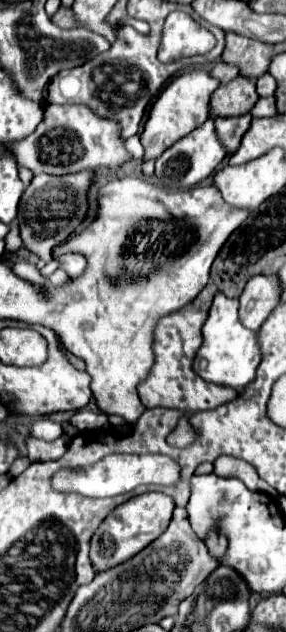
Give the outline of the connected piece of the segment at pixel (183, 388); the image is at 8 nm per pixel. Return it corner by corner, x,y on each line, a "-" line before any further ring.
209,283
189,305
161,317
153,329
153,353
155,353
155,361
151,367
151,373
147,375
145,381
139,383
139,399
147,409
153,407
165,407
165,409
177,409
183,413
183,417
179,417
179,423
173,431
173,435
169,437
169,443
175,447
181,445
189,445
191,436
193,441
197,437
197,433
189,423
189,417
199,413
199,411
207,411
207,409
215,409
227,401
233,401
237,397
237,392
231,387
225,385
215,385
215,383
207,383
203,381
195,369
193,369
193,361
197,355
197,349
203,343
203,335
201,335
201,327
207,321
211,303
213,303
213,295
217,293
217,285

